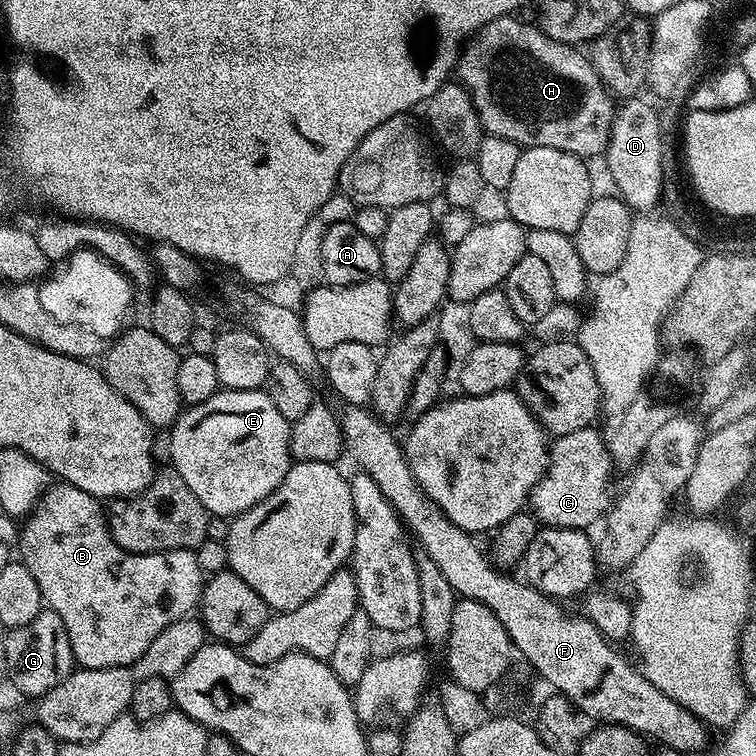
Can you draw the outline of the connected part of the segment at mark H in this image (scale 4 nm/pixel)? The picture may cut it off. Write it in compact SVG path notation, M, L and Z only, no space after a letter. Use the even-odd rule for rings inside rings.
M515 15L503 16L494 22L490 22L486 26L482 26L477 32L466 41L458 61L458 80L464 85L465 90L469 92L470 98L473 100L474 110L480 119L483 131L490 136L498 138L510 138L510 142L520 145L521 149L526 148L553 148L554 150L562 150L569 152L581 158L589 158L588 156L596 156L605 151L608 147L608 139L610 138L610 129L612 128L612 118L616 115L617 105L614 103L614 97L608 91L607 86L600 81L598 74L592 66L592 61L587 55L580 53L579 47L571 44L563 44L554 38L550 38L546 33L541 32L535 23L527 24L524 20L516 20Z

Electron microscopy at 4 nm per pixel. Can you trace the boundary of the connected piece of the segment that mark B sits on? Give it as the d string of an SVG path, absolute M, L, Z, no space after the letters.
M63 482L53 483L47 487L41 494L34 509L26 516L23 521L24 526L18 532L18 547L20 546L19 559L30 570L30 574L34 574L34 582L38 582L38 590L42 594L44 604L51 611L58 614L58 618L62 618L62 626L66 626L66 634L70 638L70 646L72 647L73 661L81 669L83 668L102 668L102 667L126 667L146 653L146 648L150 646L150 642L162 630L166 630L166 626L170 626L170 622L175 620L183 620L189 615L188 612L197 607L200 602L200 593L204 591L204 581L206 574L198 566L198 558L195 551L191 548L175 548L169 552L127 552L122 546L118 546L118 542L114 542L114 538L108 529L108 521L106 519L105 509L100 508L101 501L97 497L90 495L86 490L78 490L78 486L66 484Z

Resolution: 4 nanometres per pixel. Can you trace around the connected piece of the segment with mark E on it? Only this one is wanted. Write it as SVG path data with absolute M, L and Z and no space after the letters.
M221 390L206 402L185 407L176 417L170 429L172 441L168 452L172 455L171 467L186 482L190 494L202 502L202 506L213 516L235 518L250 510L262 498L266 498L280 485L293 463L292 453L288 451L290 422L278 414L274 402L263 390Z

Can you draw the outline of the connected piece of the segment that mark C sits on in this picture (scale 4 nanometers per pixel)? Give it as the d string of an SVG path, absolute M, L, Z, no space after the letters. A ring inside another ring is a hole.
M589 426L582 430L574 430L574 434L557 436L551 441L548 449L548 469L538 483L532 487L530 508L541 525L550 528L578 528L591 529L591 524L596 519L607 513L614 500L614 492L608 489L608 483L612 480L612 468L614 461L608 453L608 441L605 433L599 432L599 427Z

